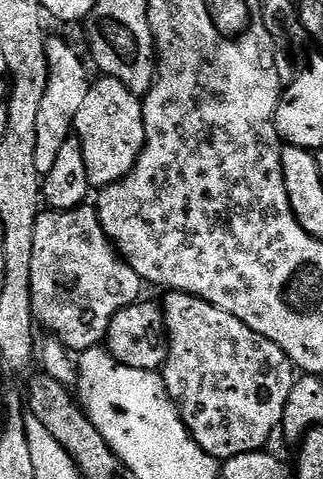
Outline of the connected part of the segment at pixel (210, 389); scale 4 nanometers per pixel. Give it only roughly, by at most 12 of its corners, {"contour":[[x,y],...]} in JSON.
{"contour":[[164,294],[165,389],[221,463],[281,428],[292,359]]}

